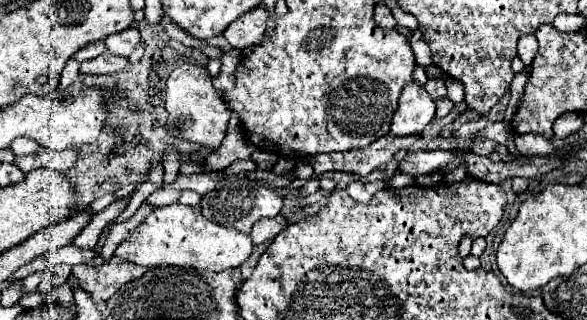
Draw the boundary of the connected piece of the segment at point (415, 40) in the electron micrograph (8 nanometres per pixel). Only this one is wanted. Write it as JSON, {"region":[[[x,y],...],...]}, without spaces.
{"region":[[[420,28],[412,30],[412,36],[410,36],[410,44],[412,44],[412,50],[414,50],[416,62],[418,62],[420,66],[430,66],[430,64],[432,64],[432,58],[430,58],[430,50],[428,50],[428,44],[424,42],[424,36],[422,36]]]}

